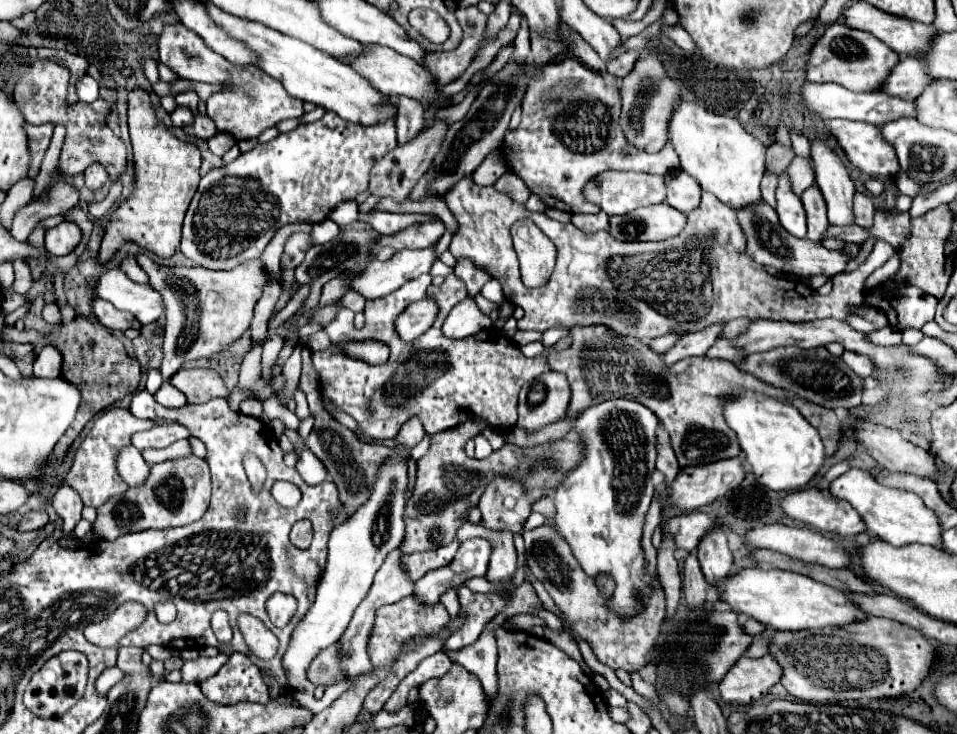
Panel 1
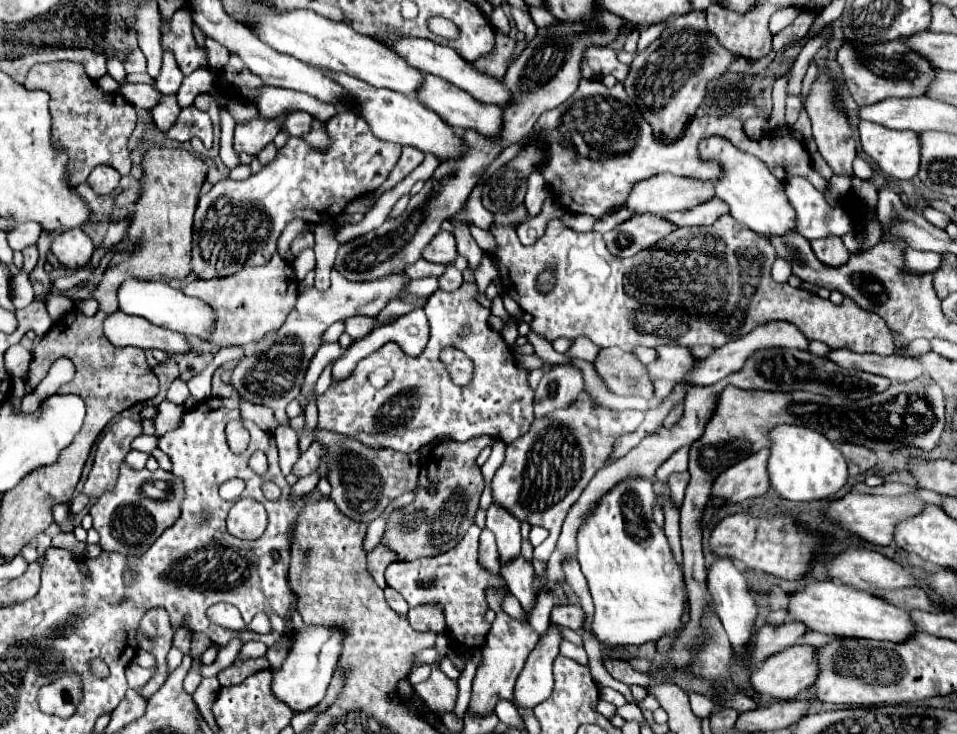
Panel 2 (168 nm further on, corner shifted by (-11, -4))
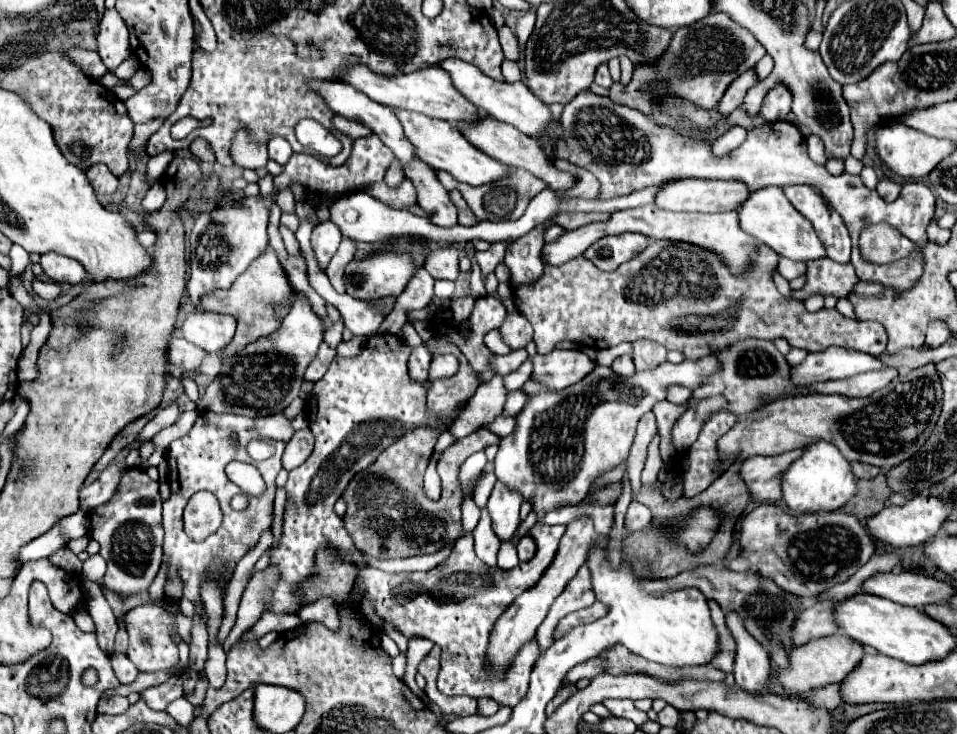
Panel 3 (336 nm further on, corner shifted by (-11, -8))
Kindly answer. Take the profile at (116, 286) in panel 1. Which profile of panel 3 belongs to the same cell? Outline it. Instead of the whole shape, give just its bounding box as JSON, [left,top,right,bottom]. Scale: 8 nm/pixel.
[176,313,236,353]

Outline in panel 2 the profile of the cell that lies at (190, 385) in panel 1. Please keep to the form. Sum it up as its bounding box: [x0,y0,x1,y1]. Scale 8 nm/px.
[240,397,276,431]

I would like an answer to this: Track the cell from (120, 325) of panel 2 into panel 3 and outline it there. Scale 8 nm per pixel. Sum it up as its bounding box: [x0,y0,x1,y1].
[168,337,206,373]

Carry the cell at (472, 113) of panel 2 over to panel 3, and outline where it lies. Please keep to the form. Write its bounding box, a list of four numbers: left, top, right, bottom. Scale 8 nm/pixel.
[458,117,574,191]

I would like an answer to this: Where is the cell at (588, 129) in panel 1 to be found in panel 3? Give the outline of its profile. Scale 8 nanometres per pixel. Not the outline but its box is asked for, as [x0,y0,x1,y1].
[556,91,934,291]

